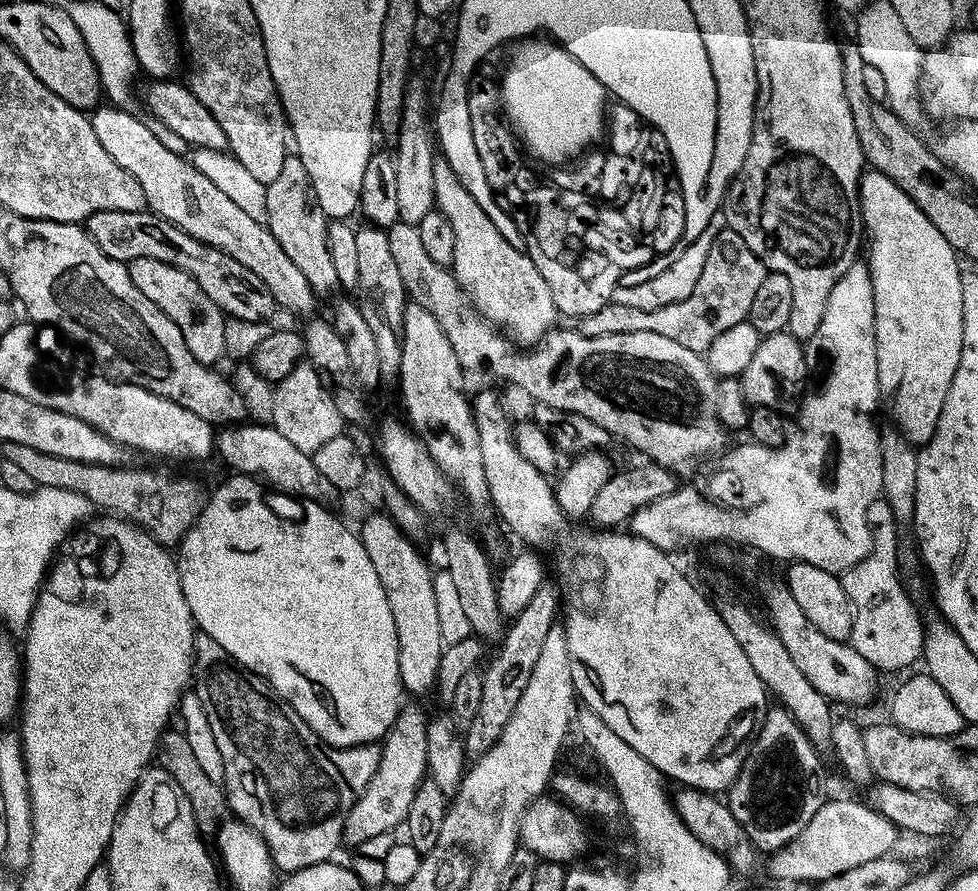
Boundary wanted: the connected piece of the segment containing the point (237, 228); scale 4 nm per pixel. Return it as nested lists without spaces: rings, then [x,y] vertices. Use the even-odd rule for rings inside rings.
[[[100,106],[91,113],[92,129],[102,142],[102,150],[126,170],[142,186],[147,211],[157,212],[162,218],[178,226],[195,240],[201,240],[220,252],[225,252],[234,262],[242,262],[246,270],[258,274],[266,282],[277,305],[288,312],[308,318],[318,303],[310,282],[294,261],[278,246],[278,238],[270,234],[268,225],[249,217],[224,191],[218,190],[206,175],[200,173],[181,153],[162,146],[151,123],[143,124],[131,111],[119,106]],[[312,312],[312,313],[311,313]]]

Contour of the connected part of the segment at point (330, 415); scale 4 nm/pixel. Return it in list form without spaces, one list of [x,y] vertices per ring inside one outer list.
[[[301,362],[295,369],[275,385],[276,401],[270,419],[272,427],[289,439],[298,450],[314,453],[318,446],[330,442],[330,438],[341,435],[345,431],[346,421],[341,416],[336,399],[321,373],[317,372],[311,364]]]

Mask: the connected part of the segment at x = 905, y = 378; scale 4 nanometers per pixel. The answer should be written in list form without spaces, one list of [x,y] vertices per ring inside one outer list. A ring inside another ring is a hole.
[[[873,168],[861,176],[860,218],[866,233],[866,263],[874,290],[880,394],[887,407],[892,407],[895,427],[913,444],[923,446],[940,425],[946,394],[950,394],[950,382],[954,382],[954,370],[958,370],[958,358],[962,358],[962,264],[956,249],[942,238],[938,226],[918,210],[892,179]]]

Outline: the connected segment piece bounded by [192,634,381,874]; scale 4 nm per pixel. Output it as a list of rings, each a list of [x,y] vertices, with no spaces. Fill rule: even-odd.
[[[200,634],[196,637],[194,656],[192,657],[192,674],[194,691],[202,702],[202,710],[206,710],[206,719],[210,722],[210,731],[214,734],[214,743],[218,746],[218,754],[222,754],[222,766],[224,767],[222,787],[227,797],[229,809],[234,813],[235,819],[247,824],[264,839],[265,844],[268,845],[268,852],[272,856],[272,862],[281,873],[291,874],[306,866],[329,863],[335,857],[332,855],[335,854],[340,839],[345,839],[344,823],[350,810],[359,796],[366,790],[367,784],[378,768],[381,745],[374,743],[359,744],[353,748],[335,748],[327,744],[326,741],[320,740],[318,734],[314,730],[310,730],[308,723],[289,706],[288,701],[280,699],[262,677],[251,672],[246,666],[239,664],[230,654],[226,654],[226,650],[222,650],[222,646],[218,646],[218,642],[214,642],[214,638],[209,636]]]

